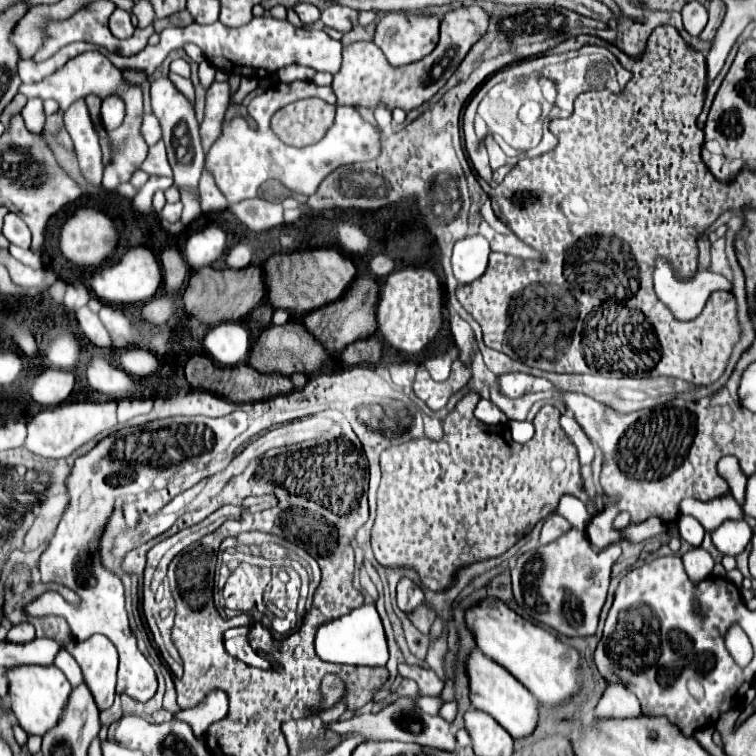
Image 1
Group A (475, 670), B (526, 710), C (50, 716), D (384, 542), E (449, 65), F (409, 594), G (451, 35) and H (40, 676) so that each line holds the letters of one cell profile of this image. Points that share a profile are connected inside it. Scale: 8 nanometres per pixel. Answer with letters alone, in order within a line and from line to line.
A B
C H
D
E G
F

